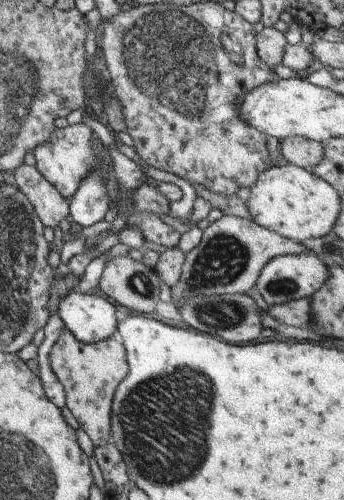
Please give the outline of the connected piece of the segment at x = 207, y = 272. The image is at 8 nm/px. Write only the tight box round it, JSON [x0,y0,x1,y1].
[170,215,310,311]

